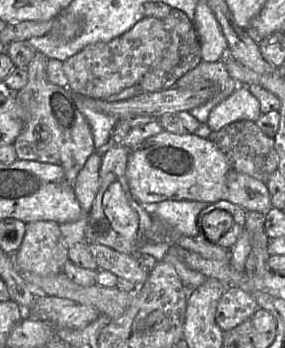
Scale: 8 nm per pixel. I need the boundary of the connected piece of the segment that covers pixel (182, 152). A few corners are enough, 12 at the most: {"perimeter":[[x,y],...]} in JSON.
{"perimeter":[[164,130],[131,150],[144,205],[227,200],[209,139]]}

